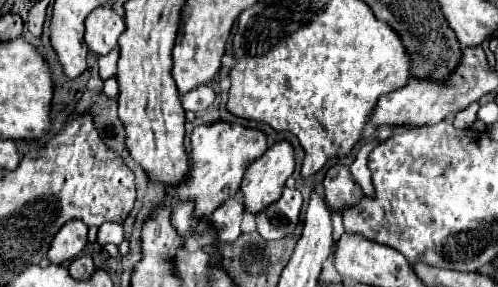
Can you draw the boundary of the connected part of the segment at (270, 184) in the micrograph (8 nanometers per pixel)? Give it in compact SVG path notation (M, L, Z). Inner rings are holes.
M278 141L268 147L268 151L246 169L240 189L246 211L258 213L274 203L282 195L286 179L294 173L294 165L294 147L288 141Z

